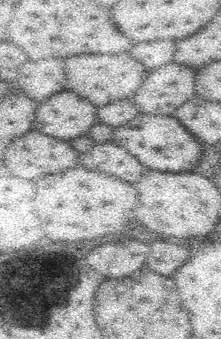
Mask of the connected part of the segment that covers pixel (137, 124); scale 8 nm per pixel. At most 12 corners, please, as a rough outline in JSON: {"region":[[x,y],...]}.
{"region":[[140,114],[112,143],[146,168],[195,172],[204,144],[172,115]]}

